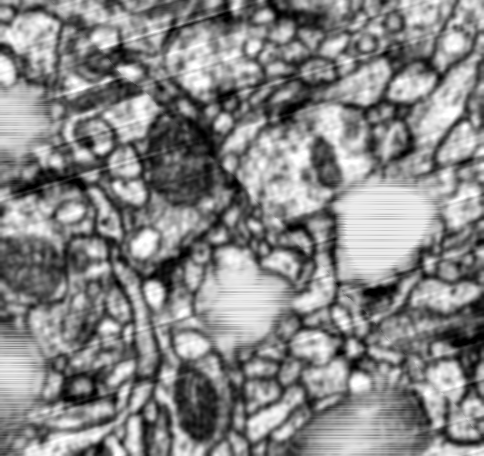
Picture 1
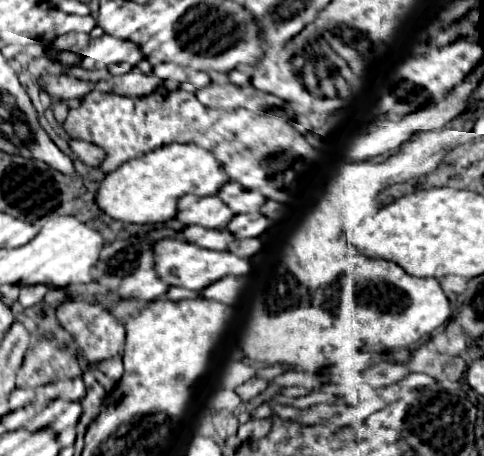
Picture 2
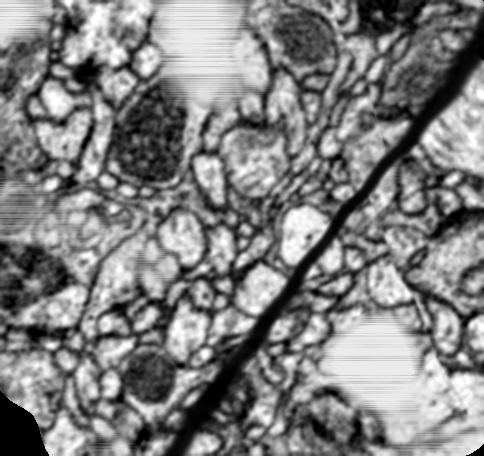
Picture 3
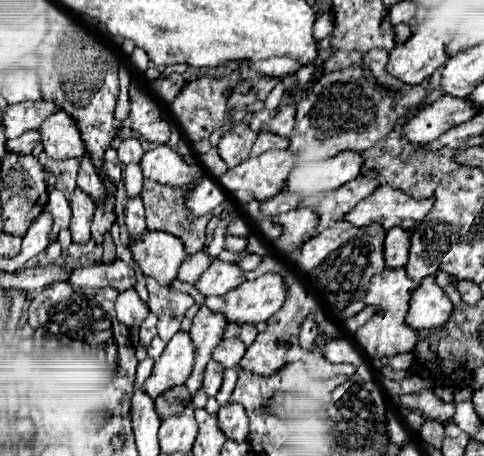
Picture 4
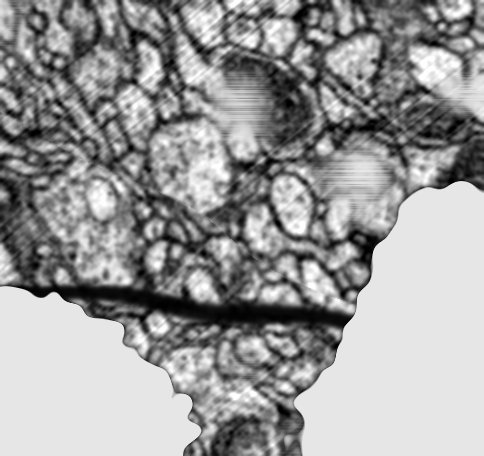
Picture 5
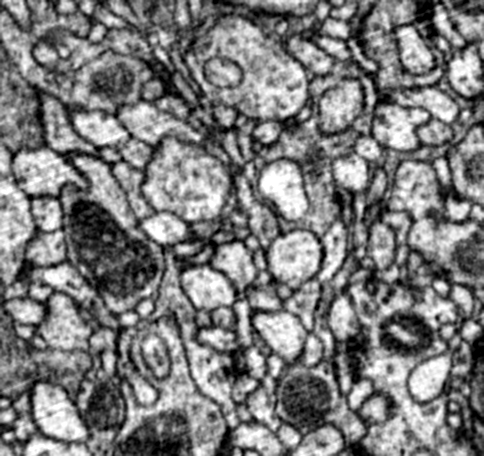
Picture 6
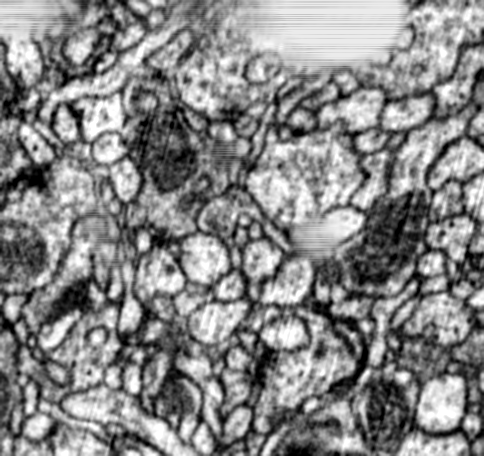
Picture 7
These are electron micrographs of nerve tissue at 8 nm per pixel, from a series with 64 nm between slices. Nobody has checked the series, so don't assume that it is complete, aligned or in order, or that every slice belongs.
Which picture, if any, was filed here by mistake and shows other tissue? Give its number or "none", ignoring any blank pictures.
2

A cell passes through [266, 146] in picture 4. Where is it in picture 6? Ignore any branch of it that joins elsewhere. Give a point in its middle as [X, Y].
[170, 104]

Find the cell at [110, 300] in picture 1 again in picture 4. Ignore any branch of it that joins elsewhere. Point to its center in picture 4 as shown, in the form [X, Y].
[77, 63]

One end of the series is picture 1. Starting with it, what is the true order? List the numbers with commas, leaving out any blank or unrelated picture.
1, 7, 5, 6, 3, 4

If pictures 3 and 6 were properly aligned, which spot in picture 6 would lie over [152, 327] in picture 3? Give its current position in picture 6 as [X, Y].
[269, 367]

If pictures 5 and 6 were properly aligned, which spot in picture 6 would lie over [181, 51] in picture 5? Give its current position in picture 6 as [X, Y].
[69, 151]

